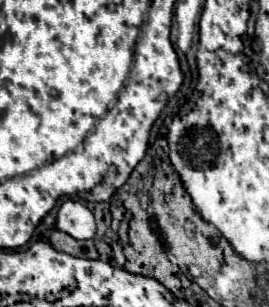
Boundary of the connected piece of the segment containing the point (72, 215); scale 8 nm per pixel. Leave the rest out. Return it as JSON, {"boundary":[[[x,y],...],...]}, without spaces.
{"boundary":[[[66,200],[58,210],[55,228],[69,235],[88,240],[95,235],[96,222],[92,212],[82,202]]]}

